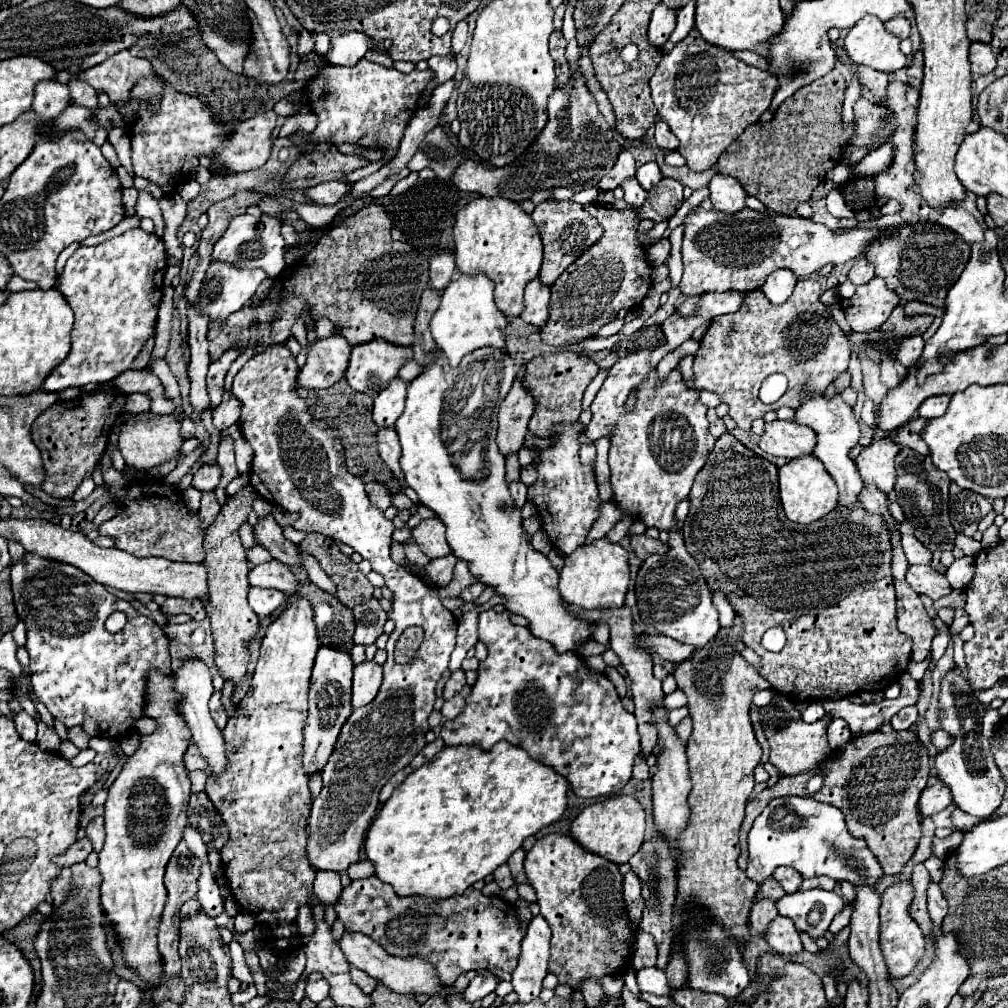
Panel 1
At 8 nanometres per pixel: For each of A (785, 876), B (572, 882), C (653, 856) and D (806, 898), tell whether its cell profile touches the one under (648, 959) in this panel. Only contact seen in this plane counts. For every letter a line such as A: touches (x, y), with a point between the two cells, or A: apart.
A: apart
B: touches (631, 950)
C: touches (655, 944)
D: apart

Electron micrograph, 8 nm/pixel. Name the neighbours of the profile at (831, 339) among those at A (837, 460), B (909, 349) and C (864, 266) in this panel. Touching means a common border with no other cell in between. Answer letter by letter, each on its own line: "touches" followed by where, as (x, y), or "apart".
A: touches (806, 399)
B: apart
C: apart

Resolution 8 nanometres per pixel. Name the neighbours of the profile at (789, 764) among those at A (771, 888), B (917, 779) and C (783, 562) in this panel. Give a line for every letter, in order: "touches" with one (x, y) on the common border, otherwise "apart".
A: apart
B: touches (823, 761)
C: touches (786, 697)

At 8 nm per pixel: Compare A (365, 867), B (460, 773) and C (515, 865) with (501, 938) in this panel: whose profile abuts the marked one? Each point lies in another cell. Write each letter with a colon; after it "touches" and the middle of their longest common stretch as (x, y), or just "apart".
A: touches (364, 877)
B: touches (417, 894)
C: apart

